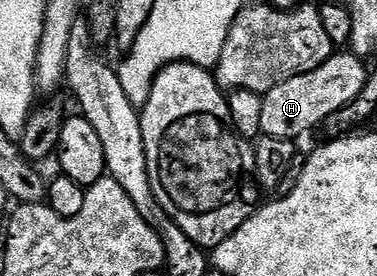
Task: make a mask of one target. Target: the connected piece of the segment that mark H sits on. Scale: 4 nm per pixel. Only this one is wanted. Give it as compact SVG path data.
M341 50L330 56L323 66L311 70L307 74L299 74L295 78L287 78L287 82L279 82L263 96L262 133L275 138L296 141L297 136L305 136L312 128L320 129L325 119L347 106L349 98L349 57L352 51Z

